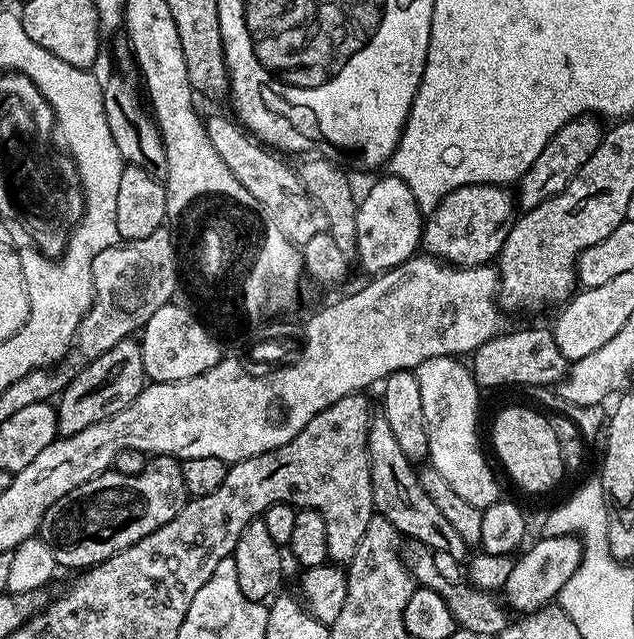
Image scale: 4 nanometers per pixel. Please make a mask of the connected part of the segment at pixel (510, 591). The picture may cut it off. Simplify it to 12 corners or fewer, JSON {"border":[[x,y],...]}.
{"border":[[538,537],[514,561],[510,611],[533,614],[579,568],[580,537]]}

